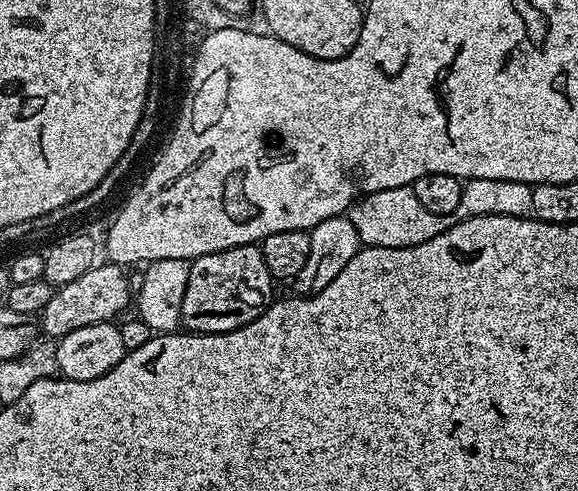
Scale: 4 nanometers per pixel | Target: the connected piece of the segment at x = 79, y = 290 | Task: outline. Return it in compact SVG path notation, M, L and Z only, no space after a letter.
M100 262L86 270L86 274L74 278L74 282L66 282L66 286L53 291L50 302L46 302L46 306L38 313L39 331L45 337L59 338L70 334L70 330L82 330L82 326L115 321L115 316L128 304L128 280L124 272L121 265Z

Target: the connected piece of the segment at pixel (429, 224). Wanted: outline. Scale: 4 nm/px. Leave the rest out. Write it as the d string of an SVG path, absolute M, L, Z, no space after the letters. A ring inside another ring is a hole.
M411 187L378 190L360 197L346 213L348 221L358 232L361 245L370 248L409 248L430 242L448 229L449 217L430 214L414 198Z

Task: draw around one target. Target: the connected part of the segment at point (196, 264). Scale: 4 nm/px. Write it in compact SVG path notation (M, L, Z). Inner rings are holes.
M243 244L200 256L197 260L191 261L189 266L189 281L186 282L185 294L182 295L180 324L189 332L238 330L254 322L254 318L258 318L268 309L274 299L272 287L274 287L273 278L266 270L266 262L256 244Z

